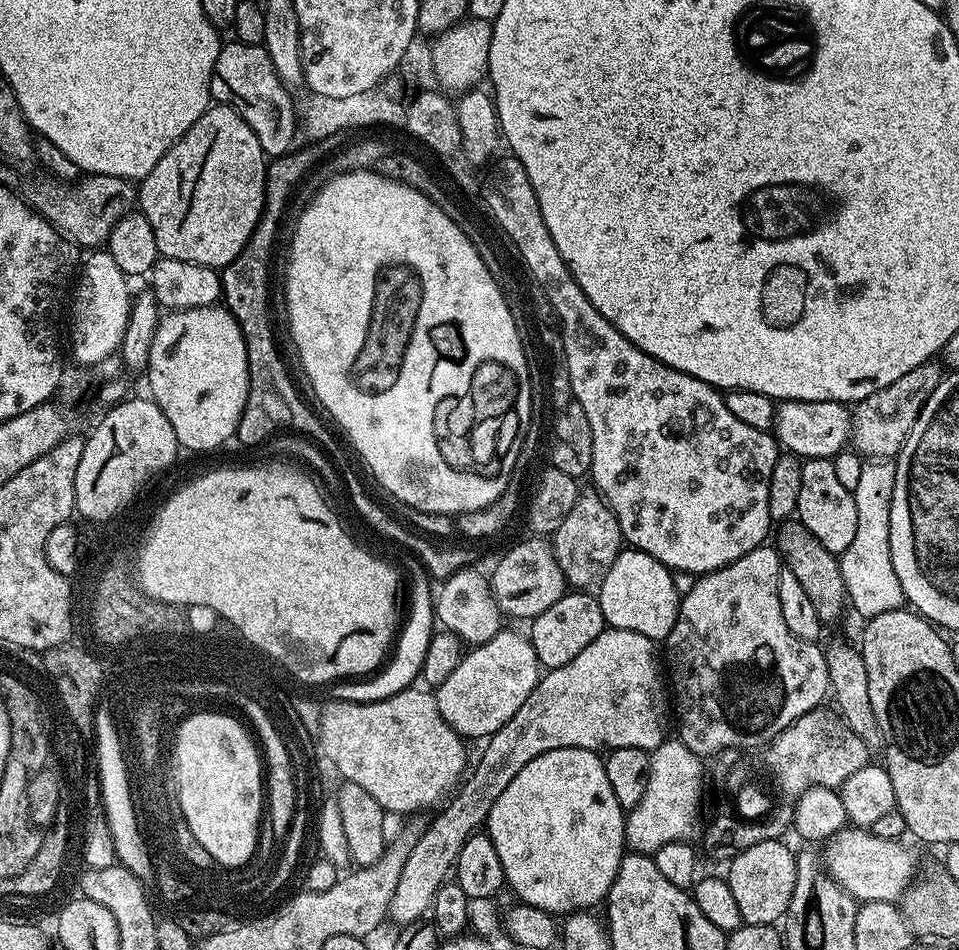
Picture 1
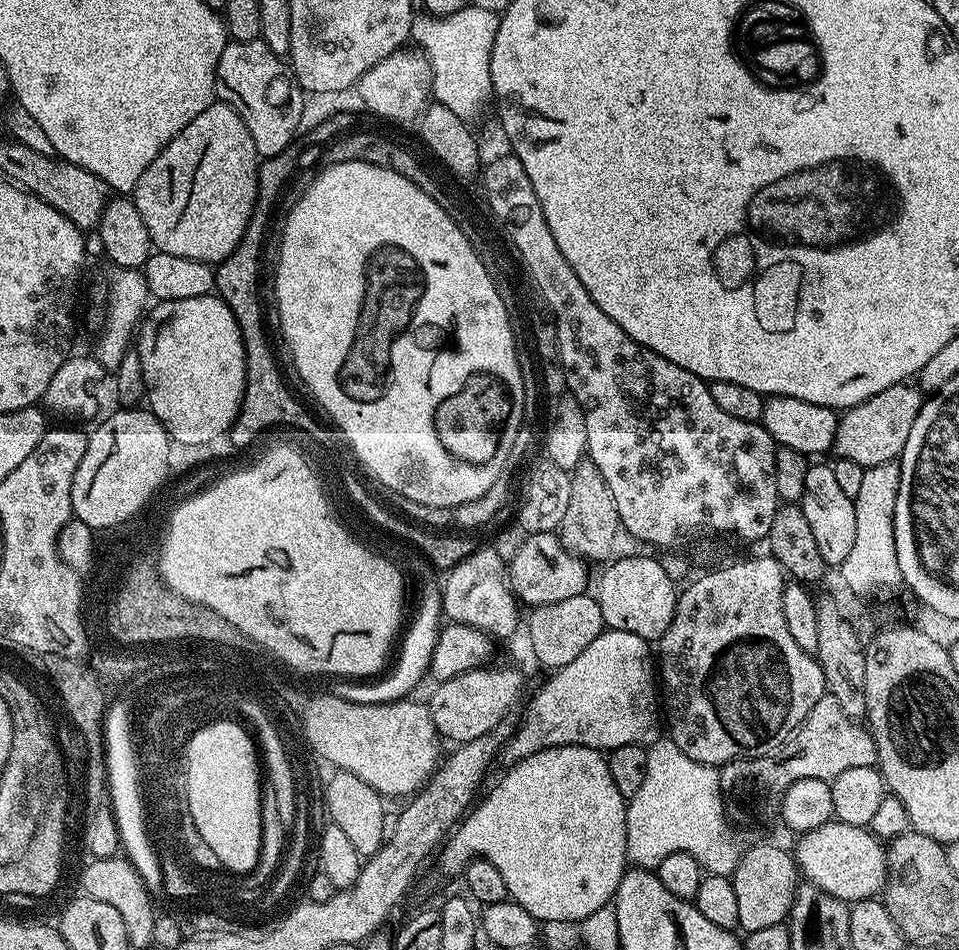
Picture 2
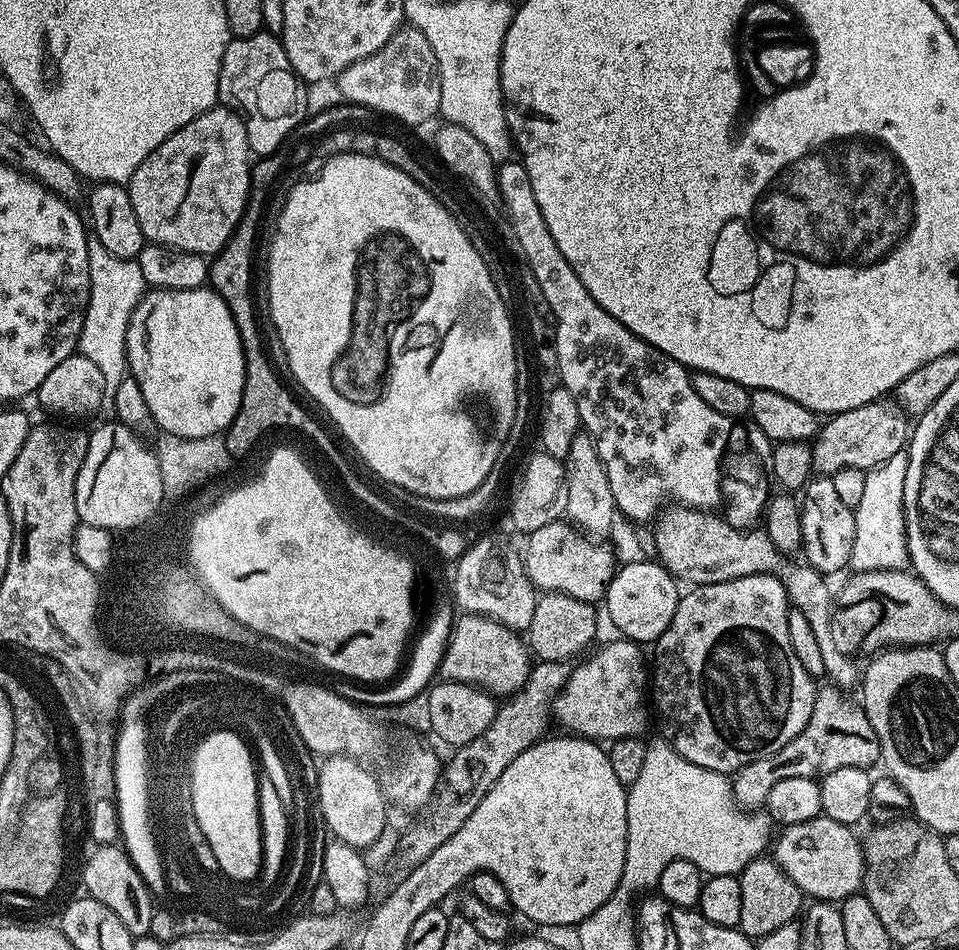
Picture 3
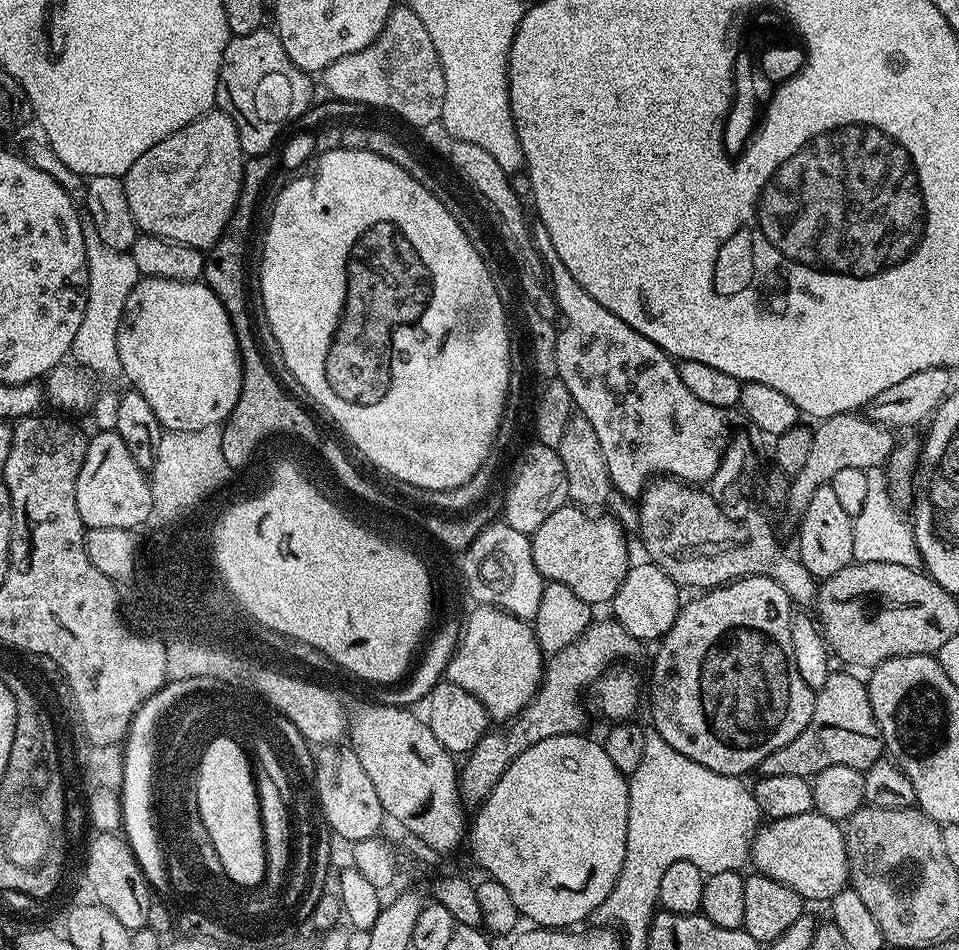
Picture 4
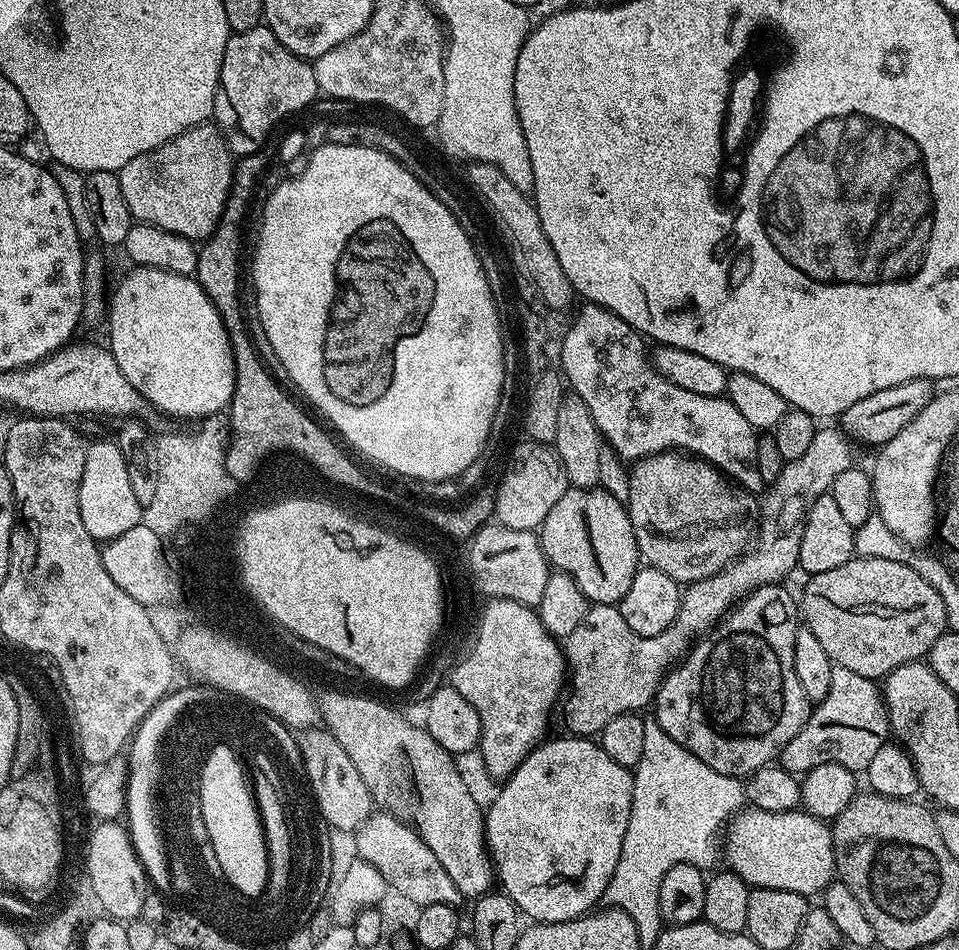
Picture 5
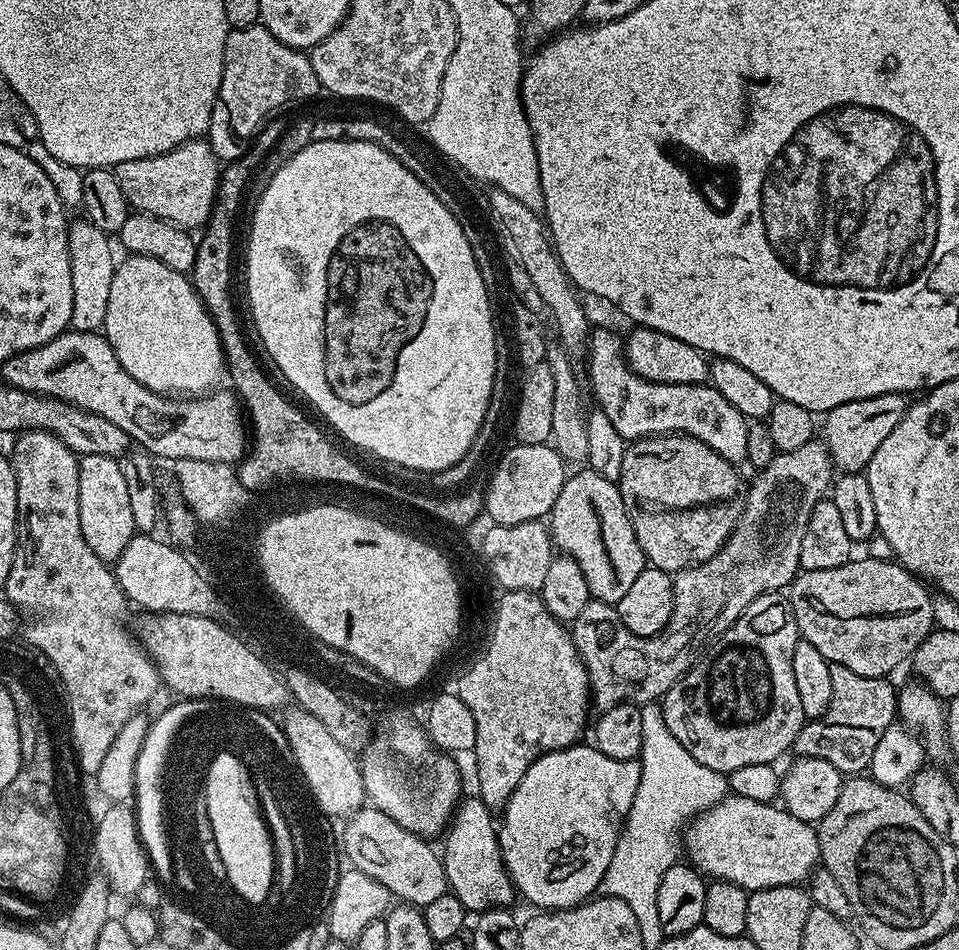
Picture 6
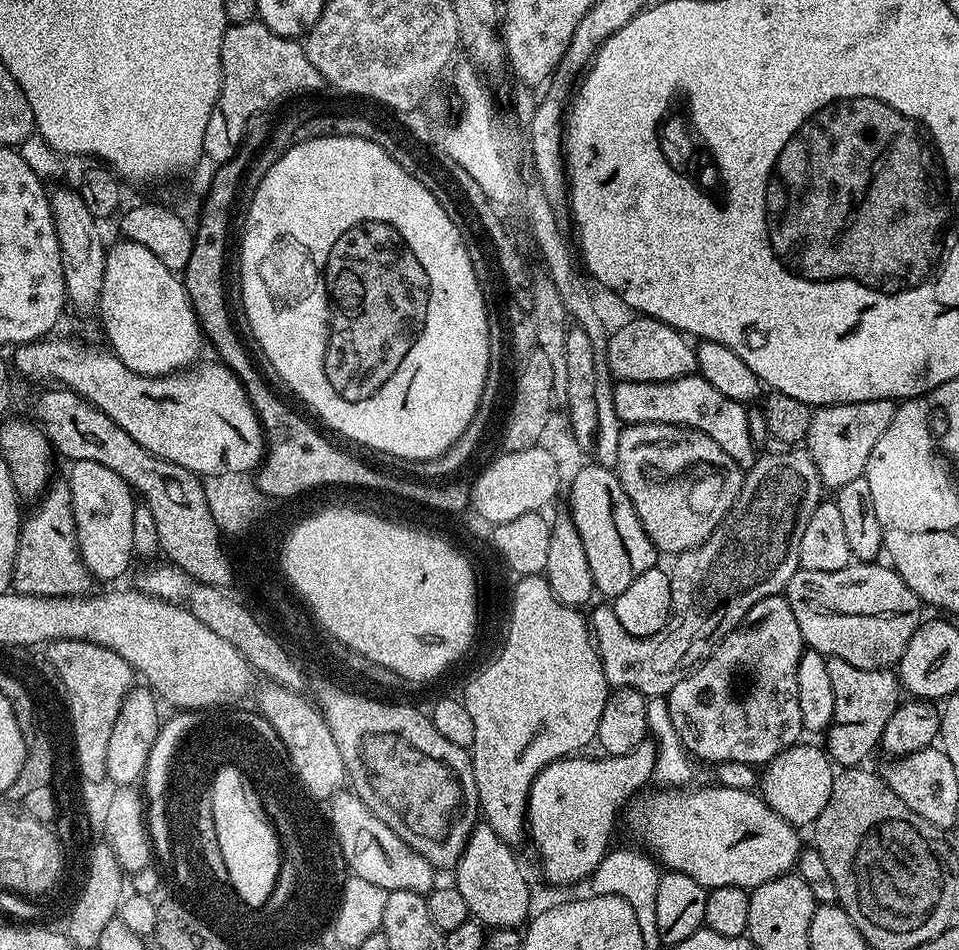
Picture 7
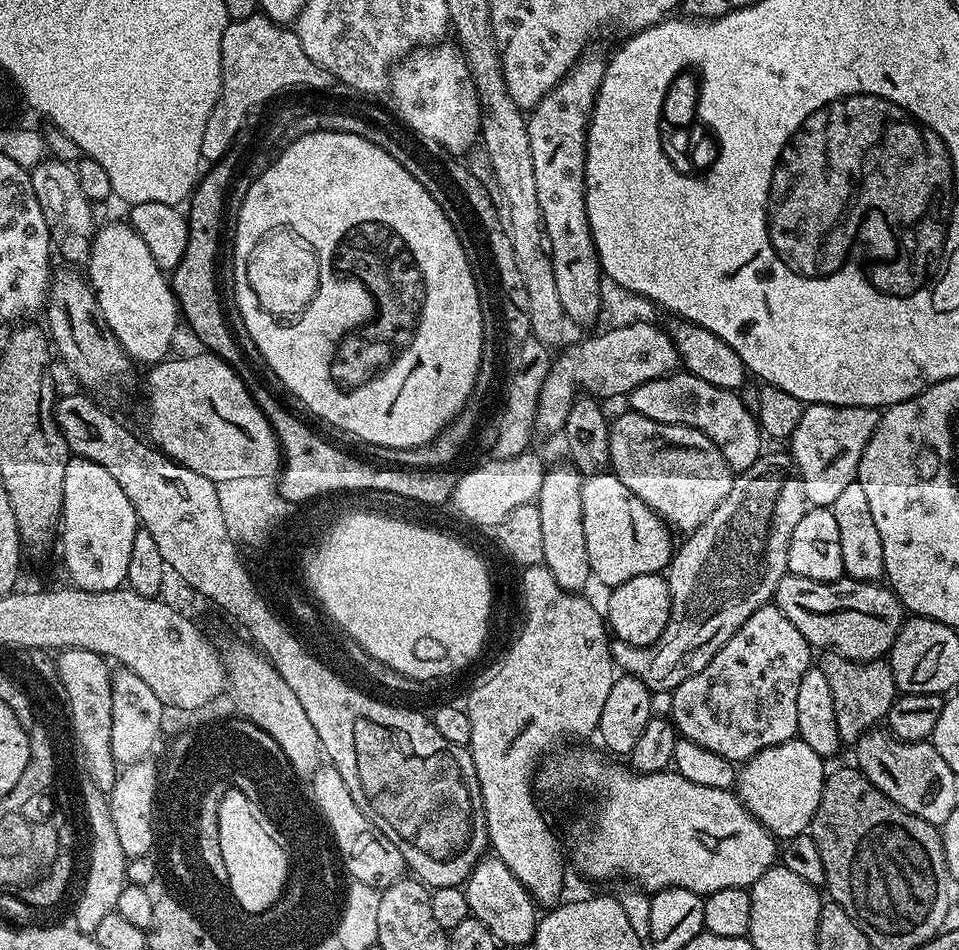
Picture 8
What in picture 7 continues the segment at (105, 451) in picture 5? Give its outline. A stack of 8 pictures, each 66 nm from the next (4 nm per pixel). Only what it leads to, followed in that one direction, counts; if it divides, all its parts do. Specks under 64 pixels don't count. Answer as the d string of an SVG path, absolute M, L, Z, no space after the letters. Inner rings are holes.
M78 460L71 465L71 468L72 473L70 473L69 476L66 476L66 482L72 490L72 509L74 510L74 522L76 523L76 541L78 542L78 550L80 551L82 562L88 567L89 576L95 578L97 581L116 580L119 576L127 574L128 567L131 566L132 559L134 559L132 543L134 542L134 510L136 509L137 501L135 499L132 500L132 496L134 497L133 489L124 481L124 479L122 479L121 476L114 474L114 470L110 470L106 466L98 466L98 462Z

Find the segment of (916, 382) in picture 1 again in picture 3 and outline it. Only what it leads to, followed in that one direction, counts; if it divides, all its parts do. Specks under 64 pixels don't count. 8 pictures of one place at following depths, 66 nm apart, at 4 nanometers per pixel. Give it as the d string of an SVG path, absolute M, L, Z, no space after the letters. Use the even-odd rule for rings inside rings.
M877 402L829 415L811 441L812 467L817 473L831 474L843 468L876 468L886 458L905 451L910 439L910 420L895 402Z

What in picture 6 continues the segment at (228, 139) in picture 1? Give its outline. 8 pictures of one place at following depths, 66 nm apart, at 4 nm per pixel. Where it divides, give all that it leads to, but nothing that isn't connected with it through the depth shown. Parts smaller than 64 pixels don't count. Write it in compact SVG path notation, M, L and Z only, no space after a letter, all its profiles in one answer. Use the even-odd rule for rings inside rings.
M193 138L187 140L185 144L179 144L177 148L169 152L117 164L114 171L122 186L122 194L126 194L128 199L129 209L157 216L166 222L177 224L180 228L200 230L208 223L212 213L216 191L220 185L222 164L216 159L214 150L209 146L207 139Z

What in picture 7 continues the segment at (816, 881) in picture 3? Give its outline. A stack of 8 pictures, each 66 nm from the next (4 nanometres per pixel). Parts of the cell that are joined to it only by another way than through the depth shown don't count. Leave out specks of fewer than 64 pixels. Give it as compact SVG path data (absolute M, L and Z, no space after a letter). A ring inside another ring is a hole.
M719 786L711 787L712 788L700 788L697 792L688 792L692 790L670 790L667 792L662 790L656 790L660 792L649 791L647 793L649 796L646 797L641 804L633 803L631 807L627 809L626 817L628 816L629 822L632 823L633 830L640 835L641 842L639 841L639 843L643 845L643 847L647 849L647 851L651 853L651 855L655 857L665 869L667 869L667 871L686 874L690 878L694 878L694 882L698 882L701 886L709 890L713 888L721 888L722 886L738 886L739 888L751 890L758 886L762 886L766 882L770 882L779 876L789 875L789 873L795 869L796 860L799 858L802 851L800 836L796 833L799 832L797 825L786 822L779 814L770 810L768 804L765 803L755 791L746 788L743 788L742 790L730 790L729 788L722 788Z

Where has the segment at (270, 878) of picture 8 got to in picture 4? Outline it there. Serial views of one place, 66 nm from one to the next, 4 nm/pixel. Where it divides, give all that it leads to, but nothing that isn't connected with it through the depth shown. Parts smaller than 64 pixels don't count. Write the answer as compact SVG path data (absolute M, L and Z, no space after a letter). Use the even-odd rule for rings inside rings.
M220 740L220 743L209 748L204 765L197 769L197 776L200 778L200 805L204 820L208 823L209 832L212 832L209 837L210 842L217 851L218 860L222 862L222 869L238 886L247 890L256 890L264 880L264 871L268 872L270 867L264 846L264 826L260 814L260 798L257 795L257 781L249 778L245 768L248 758L240 755L240 749L236 748L236 745L227 740Z

